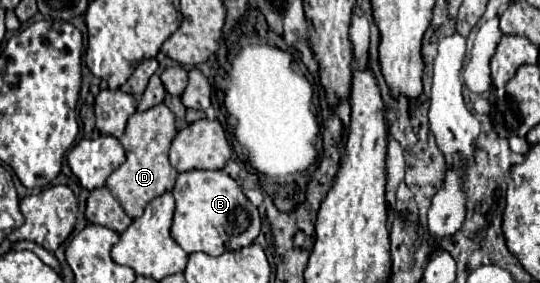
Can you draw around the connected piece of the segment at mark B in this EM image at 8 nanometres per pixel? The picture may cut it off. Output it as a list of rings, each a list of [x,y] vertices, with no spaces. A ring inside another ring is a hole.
[[[191,169],[179,173],[173,187],[173,197],[177,207],[171,237],[187,253],[203,251],[207,255],[221,255],[225,251],[235,251],[251,245],[259,235],[261,217],[257,207],[243,195],[239,183],[235,183],[235,179],[231,179],[223,169]]]

